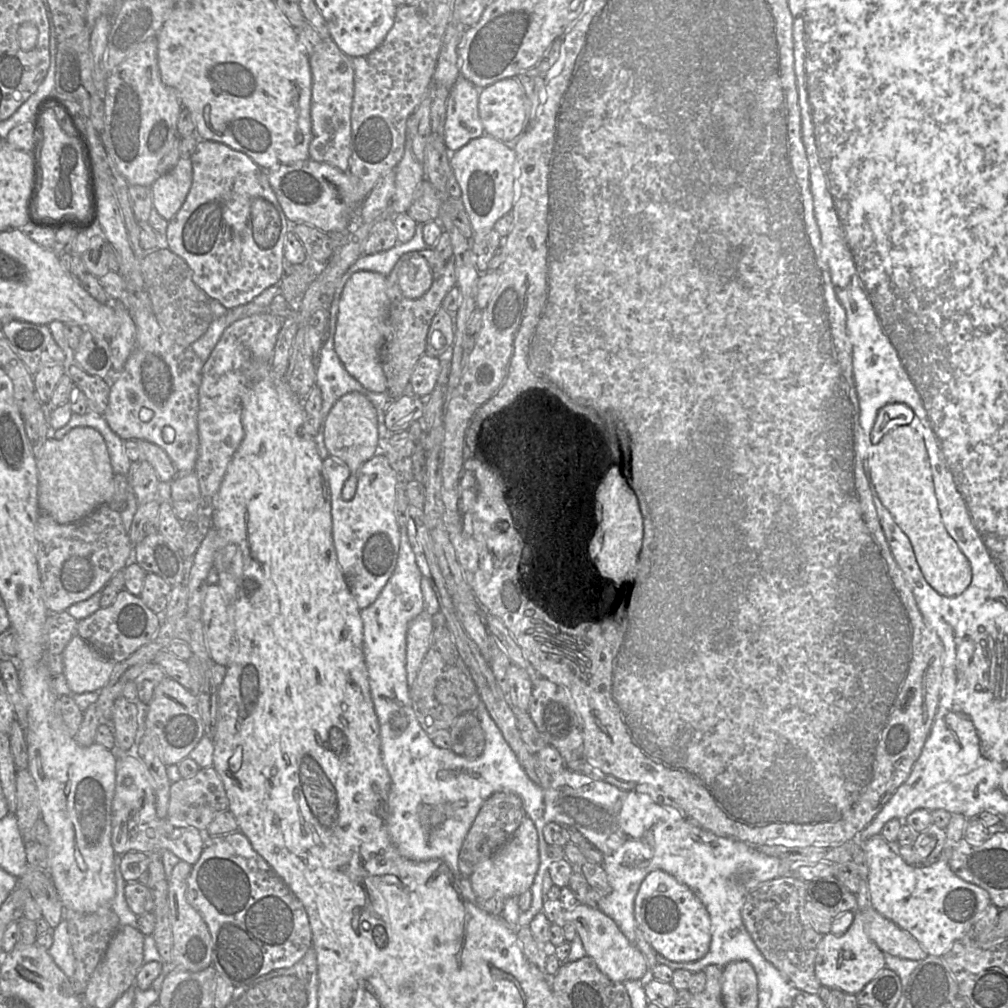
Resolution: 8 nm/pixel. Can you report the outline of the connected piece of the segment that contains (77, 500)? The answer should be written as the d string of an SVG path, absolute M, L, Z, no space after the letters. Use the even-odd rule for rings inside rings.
M76 427L61 439L48 438L40 449L36 466L38 472L38 506L40 512L59 524L70 524L90 515L99 506L110 504L114 495L114 472L102 435L90 427Z

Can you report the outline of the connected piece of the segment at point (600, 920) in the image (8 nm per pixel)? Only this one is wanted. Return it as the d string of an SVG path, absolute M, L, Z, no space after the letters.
M577 904L575 908L563 911L554 924L573 924L583 943L586 956L592 958L600 971L610 980L624 983L627 980L648 978L649 967L643 953L635 944L629 942L614 920L600 910L585 904Z

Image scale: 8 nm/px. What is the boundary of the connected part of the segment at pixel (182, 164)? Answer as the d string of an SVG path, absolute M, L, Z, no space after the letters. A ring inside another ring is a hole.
M180 158L177 164L150 186L153 207L170 221L183 205L192 185L193 169L190 158Z

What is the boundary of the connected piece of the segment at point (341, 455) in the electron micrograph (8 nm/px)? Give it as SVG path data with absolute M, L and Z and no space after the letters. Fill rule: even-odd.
M359 392L347 393L331 408L324 419L322 430L329 456L341 460L350 470L350 476L343 486L341 497L344 500L351 500L357 488L358 471L380 449L377 411L365 395Z

